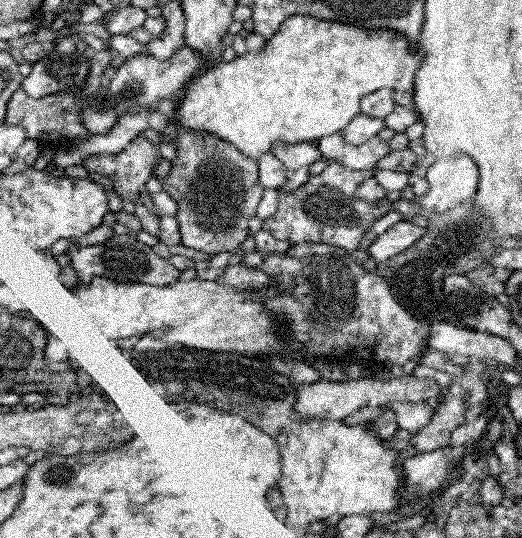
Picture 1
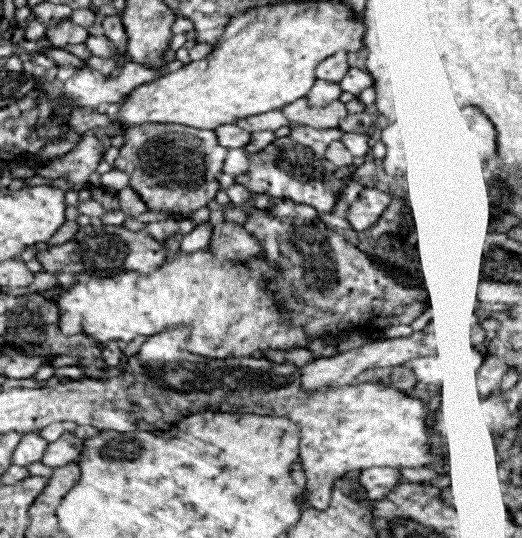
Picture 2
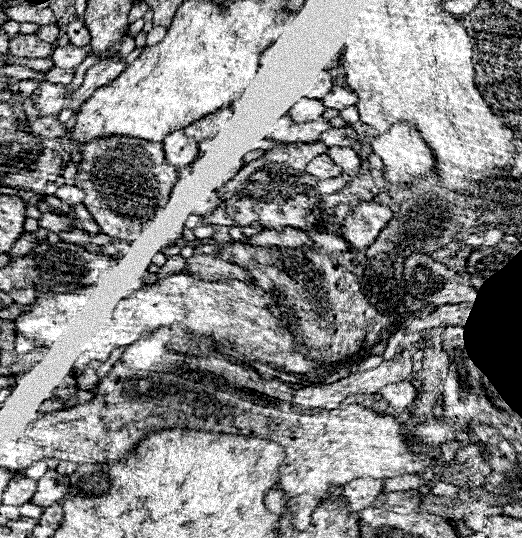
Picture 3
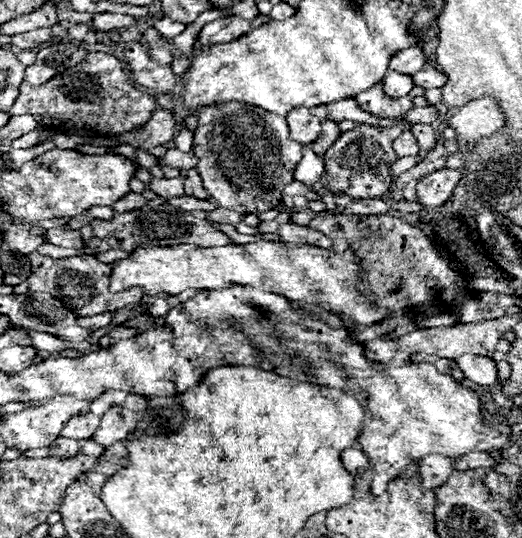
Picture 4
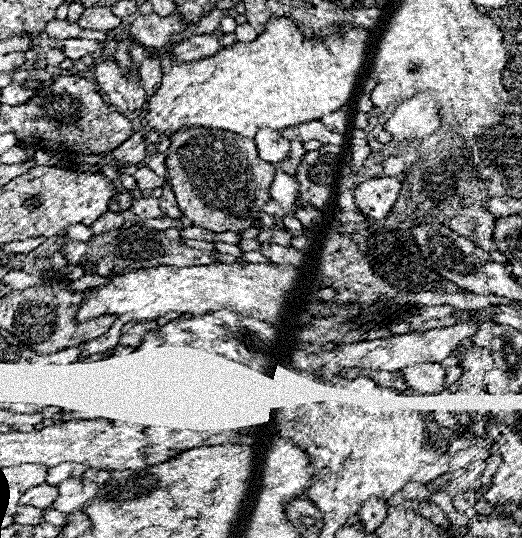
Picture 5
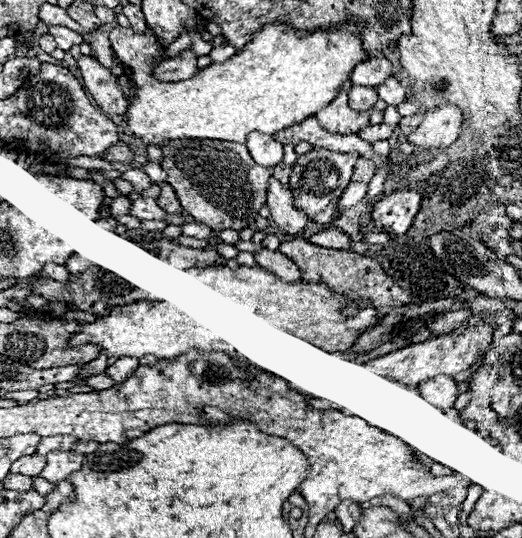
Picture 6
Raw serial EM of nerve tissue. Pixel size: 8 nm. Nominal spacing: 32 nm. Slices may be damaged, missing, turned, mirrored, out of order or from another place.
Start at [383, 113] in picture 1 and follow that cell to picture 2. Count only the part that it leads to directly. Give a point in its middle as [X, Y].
[335, 69]

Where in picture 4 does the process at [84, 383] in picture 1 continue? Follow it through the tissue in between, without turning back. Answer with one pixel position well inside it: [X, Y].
[160, 309]

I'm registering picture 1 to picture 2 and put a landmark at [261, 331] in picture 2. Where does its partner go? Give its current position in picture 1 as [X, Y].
[262, 335]

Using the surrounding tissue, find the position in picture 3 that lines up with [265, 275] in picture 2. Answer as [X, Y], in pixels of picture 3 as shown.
[256, 297]

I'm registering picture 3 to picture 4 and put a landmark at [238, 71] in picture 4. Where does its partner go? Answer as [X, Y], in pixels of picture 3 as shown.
[117, 109]

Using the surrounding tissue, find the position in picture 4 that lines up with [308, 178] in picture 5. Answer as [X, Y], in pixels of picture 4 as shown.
[338, 161]

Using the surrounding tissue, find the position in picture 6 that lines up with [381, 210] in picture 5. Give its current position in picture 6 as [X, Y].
[399, 226]

